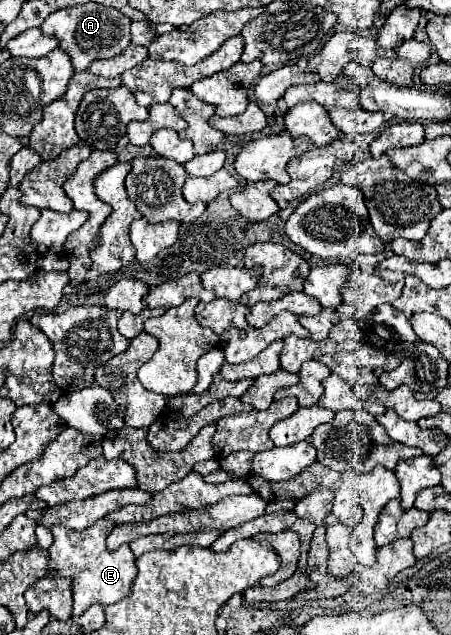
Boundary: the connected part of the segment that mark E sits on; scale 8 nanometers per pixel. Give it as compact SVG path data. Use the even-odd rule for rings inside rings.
M107 519L95 521L85 531L69 531L63 525L53 525L51 533L55 537L49 547L49 575L51 577L67 577L71 579L73 591L73 617L79 617L91 605L113 605L131 593L131 585L137 577L135 555L129 545L121 545L117 551L109 551L105 547L105 539L111 533L115 523Z

